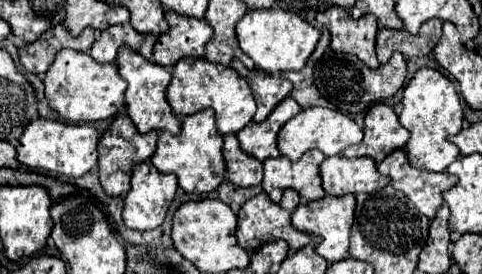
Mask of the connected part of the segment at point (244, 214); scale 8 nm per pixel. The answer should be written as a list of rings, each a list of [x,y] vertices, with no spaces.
[[[286,190],[282,194],[282,200],[276,204],[272,202],[264,192],[250,198],[238,212],[238,230],[236,230],[236,238],[238,238],[238,244],[246,250],[254,250],[254,248],[260,248],[262,244],[270,242],[270,240],[286,240],[288,246],[292,250],[298,250],[298,248],[304,248],[306,244],[310,244],[310,236],[306,232],[300,232],[292,226],[290,222],[290,216],[294,212],[294,208],[300,204],[300,196],[296,190]]]

